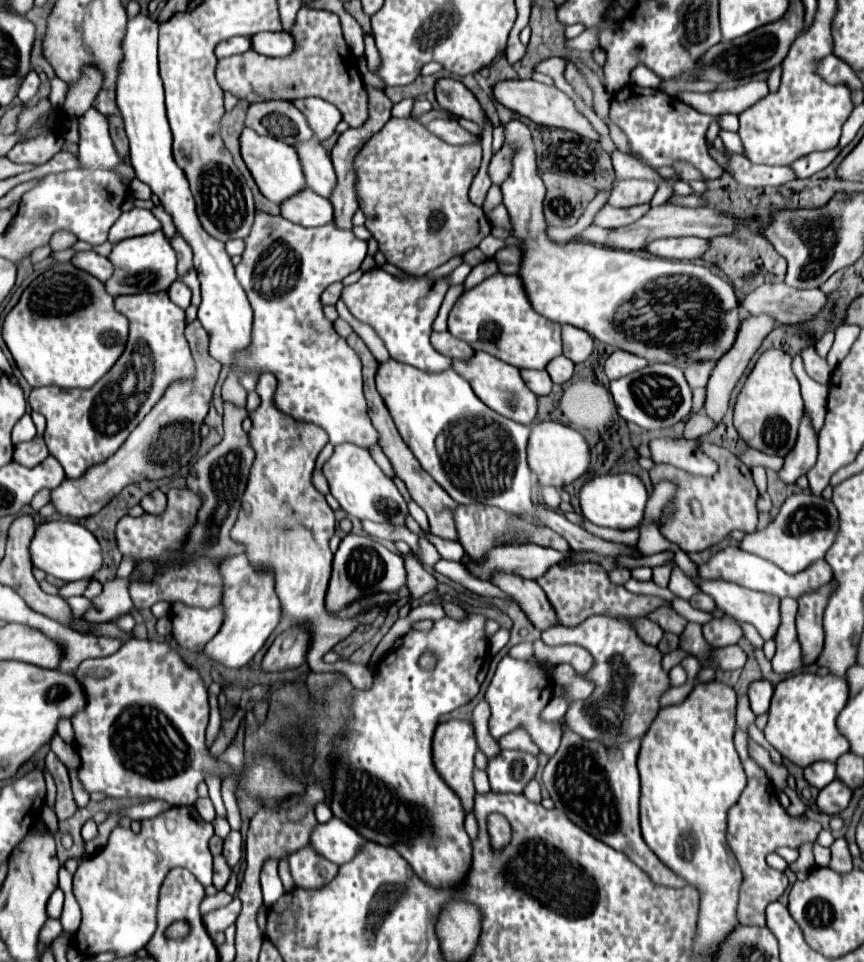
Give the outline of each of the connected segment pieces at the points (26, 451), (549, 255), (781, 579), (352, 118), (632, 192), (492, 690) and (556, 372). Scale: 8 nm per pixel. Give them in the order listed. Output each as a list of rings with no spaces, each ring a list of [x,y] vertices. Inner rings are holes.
[[[35,436],[33,440],[15,446],[13,460],[19,462],[19,464],[23,464],[23,466],[29,466],[31,468],[31,466],[41,464],[47,456],[49,456],[49,452],[47,452],[47,446],[45,446],[43,436]]]
[[[521,120],[507,122],[505,144],[513,148],[513,168],[509,178],[501,184],[503,204],[513,218],[513,236],[525,242],[525,270],[521,270],[519,276],[525,284],[531,306],[541,316],[559,324],[571,324],[575,328],[581,328],[595,340],[641,356],[649,362],[669,362],[669,356],[671,362],[677,366],[693,362],[717,362],[723,354],[731,350],[741,326],[741,314],[733,286],[727,280],[713,274],[707,266],[699,266],[689,260],[665,260],[659,256],[645,258],[637,252],[613,250],[589,242],[551,242],[543,232],[547,226],[543,218],[545,184],[537,172],[537,152],[533,144],[533,134],[527,124]]]
[[[725,548],[725,550],[717,552],[707,564],[699,566],[699,574],[705,574],[707,578],[725,578],[725,580],[737,582],[739,586],[745,586],[749,590],[757,590],[757,592],[777,596],[779,600],[783,600],[783,598],[799,600],[801,596],[811,594],[817,588],[821,588],[823,584],[831,582],[831,578],[833,578],[831,568],[829,568],[829,564],[825,560],[815,562],[813,566],[809,566],[809,570],[803,570],[801,574],[791,576],[791,574],[783,572],[779,566],[775,566],[773,562],[769,562],[765,558],[759,558],[759,556],[751,554],[751,552],[745,552],[741,548]]]
[[[301,8],[293,26],[293,38],[297,42],[297,50],[289,58],[267,58],[249,50],[245,54],[221,58],[217,62],[217,82],[225,92],[231,92],[239,100],[249,104],[263,100],[297,100],[307,96],[319,96],[331,104],[335,104],[343,120],[357,128],[367,120],[367,98],[361,74],[357,70],[357,58],[347,46],[339,16],[327,10]]]
[[[623,180],[623,182],[617,182],[617,186],[613,188],[609,204],[615,208],[631,208],[631,206],[647,204],[647,202],[651,202],[655,190],[657,190],[657,186],[653,182]]]
[[[505,656],[497,670],[495,676],[487,688],[485,700],[491,706],[491,718],[489,718],[489,732],[493,738],[501,738],[507,732],[515,730],[515,728],[523,728],[529,732],[529,736],[533,738],[533,742],[541,748],[543,754],[553,756],[559,748],[561,742],[561,726],[557,722],[547,722],[541,718],[543,708],[549,704],[549,700],[553,698],[553,680],[543,674],[543,670],[527,660],[517,660],[511,656]]]
[[[557,356],[557,358],[553,358],[553,362],[549,362],[549,366],[545,370],[549,372],[549,376],[555,384],[565,384],[573,376],[573,366],[575,364],[569,358]]]

